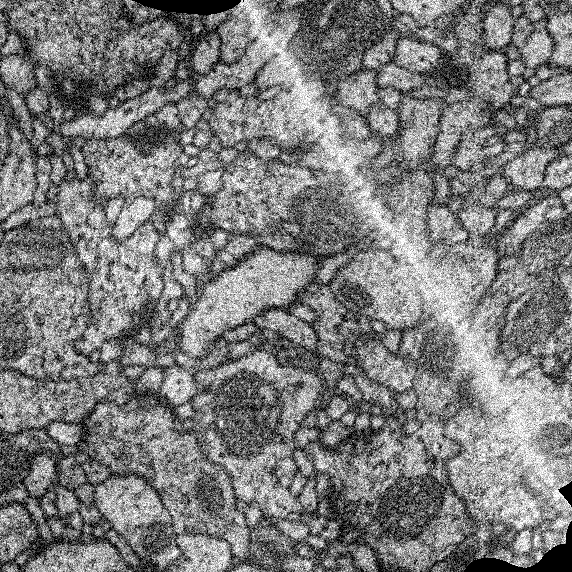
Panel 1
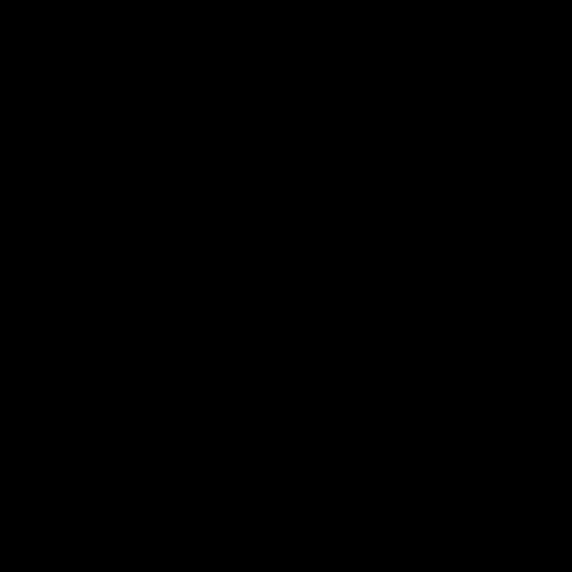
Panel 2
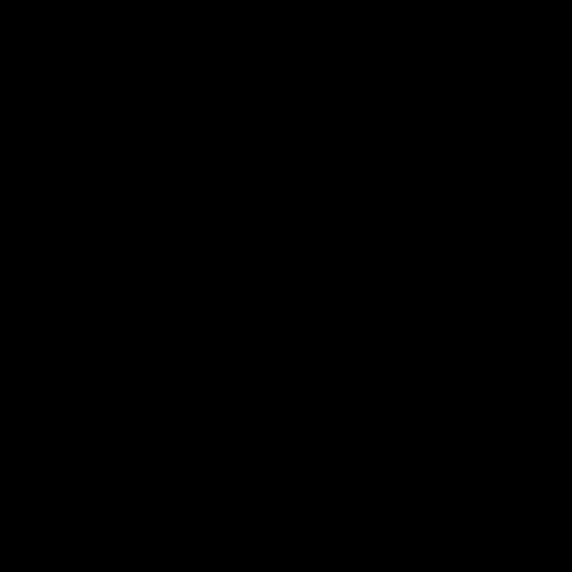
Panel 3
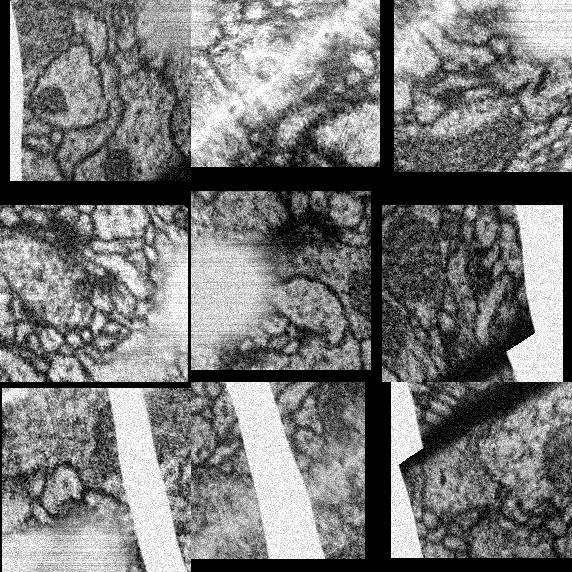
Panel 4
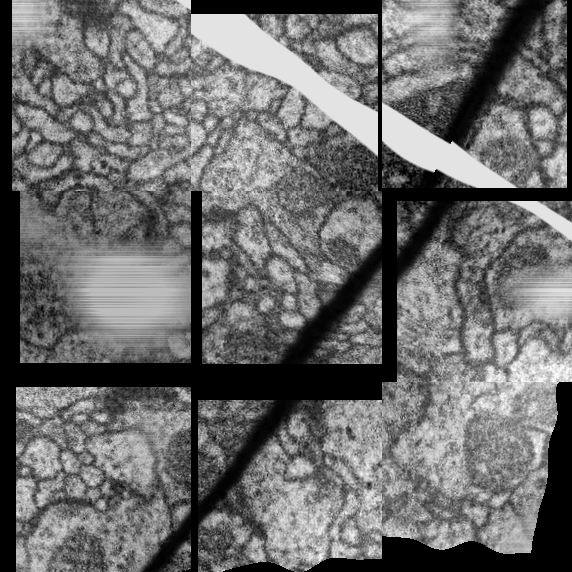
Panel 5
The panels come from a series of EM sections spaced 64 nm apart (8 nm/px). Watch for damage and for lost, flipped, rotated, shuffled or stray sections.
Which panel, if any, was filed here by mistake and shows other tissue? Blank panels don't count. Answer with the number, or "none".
none

